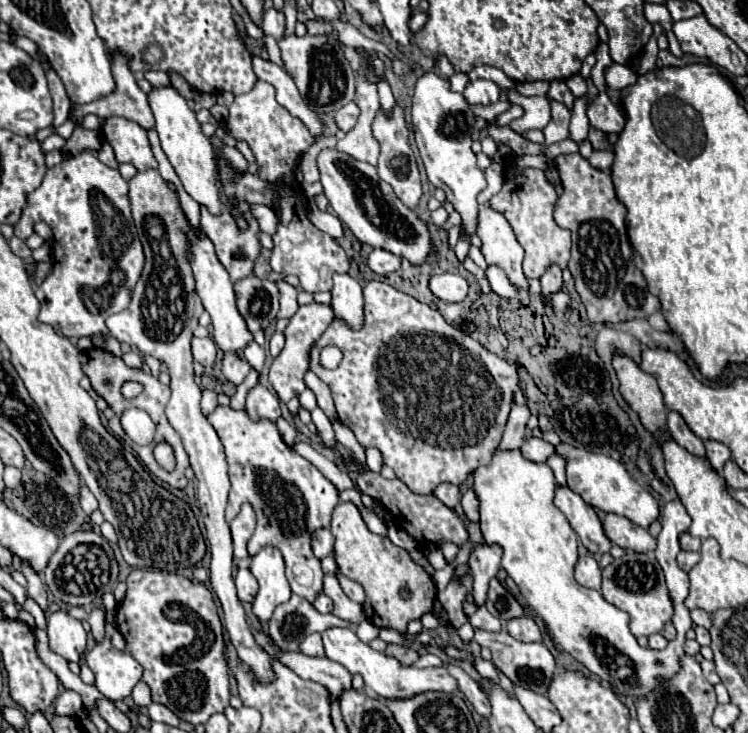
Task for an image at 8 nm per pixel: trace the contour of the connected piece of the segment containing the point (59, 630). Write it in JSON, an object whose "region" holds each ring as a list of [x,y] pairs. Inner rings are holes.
{"region":[[[59,609],[49,615],[47,635],[49,635],[49,647],[55,653],[65,657],[67,661],[81,659],[87,643],[87,631],[83,629],[79,619],[67,613],[67,609]]]}

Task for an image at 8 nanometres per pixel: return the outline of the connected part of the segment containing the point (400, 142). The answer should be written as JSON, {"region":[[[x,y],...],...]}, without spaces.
{"region":[[[395,105],[391,117],[387,117],[383,111],[379,111],[377,119],[373,121],[373,135],[381,143],[381,155],[379,155],[379,165],[377,165],[379,177],[393,187],[395,195],[401,199],[401,203],[405,207],[415,211],[419,197],[421,197],[421,177],[419,177],[415,153],[411,151],[411,145],[409,145],[409,131],[403,121],[403,109],[399,105]]]}

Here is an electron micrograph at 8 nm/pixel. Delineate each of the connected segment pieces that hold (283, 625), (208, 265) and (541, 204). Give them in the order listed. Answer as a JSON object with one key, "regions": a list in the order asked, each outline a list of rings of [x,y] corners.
{"regions":[[[[291,595],[287,603],[281,603],[271,621],[269,621],[269,637],[283,649],[283,651],[297,651],[299,643],[311,635],[313,631],[327,631],[333,627],[349,627],[355,625],[343,621],[335,615],[321,615],[307,599],[299,595]]],[[[191,229],[191,237],[195,239],[195,243],[189,249],[189,253],[191,253],[191,267],[193,267],[193,275],[195,275],[195,289],[197,289],[197,295],[201,297],[201,301],[203,301],[203,307],[207,309],[207,313],[213,319],[213,339],[215,339],[217,347],[221,351],[225,351],[225,353],[237,355],[239,359],[247,361],[251,369],[261,373],[263,363],[265,363],[265,349],[255,343],[251,331],[247,329],[245,319],[237,311],[233,281],[229,279],[229,273],[219,263],[217,255],[215,255],[215,249],[213,249],[213,243],[209,243],[207,237],[205,239],[197,239],[193,229]]],[[[509,167],[501,193],[491,197],[491,207],[497,209],[509,221],[519,245],[525,249],[523,271],[527,279],[541,277],[551,265],[559,265],[561,269],[567,268],[571,254],[571,235],[567,229],[561,229],[555,223],[553,219],[555,203],[557,193],[553,185],[547,181],[541,169],[531,167],[525,169]]]]}

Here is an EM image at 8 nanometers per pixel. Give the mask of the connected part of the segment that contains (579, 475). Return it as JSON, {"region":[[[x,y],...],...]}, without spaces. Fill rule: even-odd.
{"region":[[[559,443],[555,447],[555,451],[557,451],[557,455],[561,455],[565,459],[569,489],[573,493],[577,493],[587,505],[601,509],[605,513],[625,515],[627,519],[633,519],[633,523],[637,523],[641,527],[649,527],[659,517],[659,505],[657,505],[655,497],[627,473],[627,469],[621,461],[615,461],[613,457],[607,457],[601,453],[577,449],[567,443]]]}

